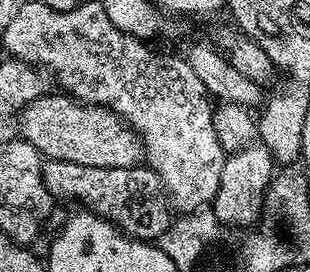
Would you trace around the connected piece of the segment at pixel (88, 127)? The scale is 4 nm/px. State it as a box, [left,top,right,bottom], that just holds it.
[18,93,144,169]

